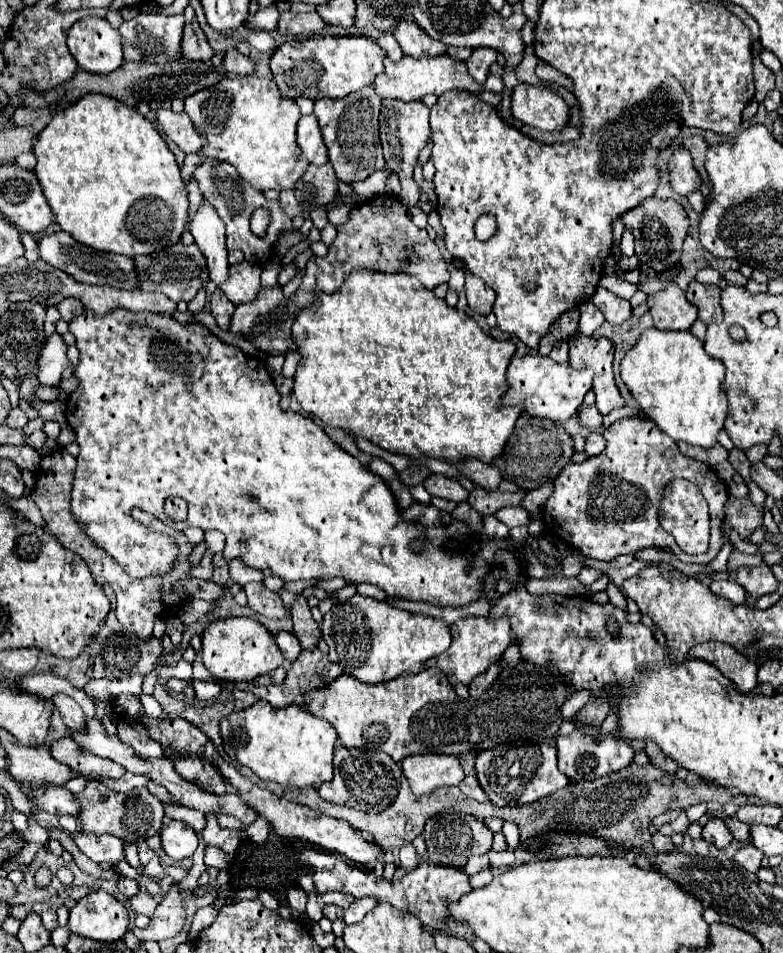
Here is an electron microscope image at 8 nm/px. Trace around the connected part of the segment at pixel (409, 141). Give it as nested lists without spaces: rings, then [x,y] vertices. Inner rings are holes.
[[[384,99],[382,101],[382,113],[380,113],[380,143],[384,147],[384,159],[386,167],[392,169],[402,183],[402,205],[408,209],[416,207],[418,197],[420,197],[420,187],[412,181],[412,171],[418,161],[418,153],[424,149],[426,139],[430,135],[430,125],[428,125],[430,109],[422,101],[398,101],[398,99]]]

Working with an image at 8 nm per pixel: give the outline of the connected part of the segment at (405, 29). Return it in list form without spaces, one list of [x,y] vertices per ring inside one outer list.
[[[400,21],[398,27],[394,29],[394,37],[400,43],[404,55],[410,55],[414,59],[430,59],[434,55],[448,55],[446,47],[426,35],[414,21]]]

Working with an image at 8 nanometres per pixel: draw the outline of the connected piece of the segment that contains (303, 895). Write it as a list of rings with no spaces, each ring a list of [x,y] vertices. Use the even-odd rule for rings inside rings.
[[[291,887],[287,892],[288,905],[298,913],[305,912],[307,903],[307,893],[300,887]]]

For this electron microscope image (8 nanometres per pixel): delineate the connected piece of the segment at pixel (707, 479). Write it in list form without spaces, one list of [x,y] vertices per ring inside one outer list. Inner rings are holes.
[[[624,417],[616,423],[612,423],[610,427],[606,427],[602,431],[602,437],[606,439],[606,449],[600,455],[588,457],[584,463],[570,463],[570,467],[566,467],[566,471],[562,471],[562,475],[558,475],[554,493],[550,495],[550,499],[546,501],[544,511],[542,511],[542,519],[548,525],[548,529],[554,531],[564,543],[570,543],[576,549],[580,549],[586,557],[600,559],[600,561],[612,561],[618,555],[636,553],[644,547],[660,547],[660,549],[670,549],[684,563],[710,563],[716,557],[716,553],[720,551],[720,547],[724,545],[720,527],[722,527],[722,519],[724,519],[724,503],[728,501],[726,485],[722,479],[718,479],[716,471],[708,463],[684,457],[678,451],[678,445],[664,431],[660,431],[660,427],[652,419],[646,419],[646,417]],[[674,479],[688,479],[688,481],[696,483],[700,487],[704,499],[708,499],[710,519],[712,519],[710,521],[712,535],[710,535],[710,547],[704,555],[686,555],[674,543],[674,537],[670,537],[668,531],[662,531],[662,527],[660,527],[658,507],[660,507],[664,489]]]

